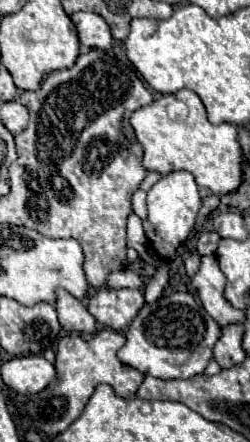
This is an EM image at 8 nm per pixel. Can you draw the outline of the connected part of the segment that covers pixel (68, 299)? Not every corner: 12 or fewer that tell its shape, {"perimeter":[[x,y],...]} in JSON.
{"perimeter":[[57,291],[59,323],[67,331],[95,333],[97,321],[79,299]]}

